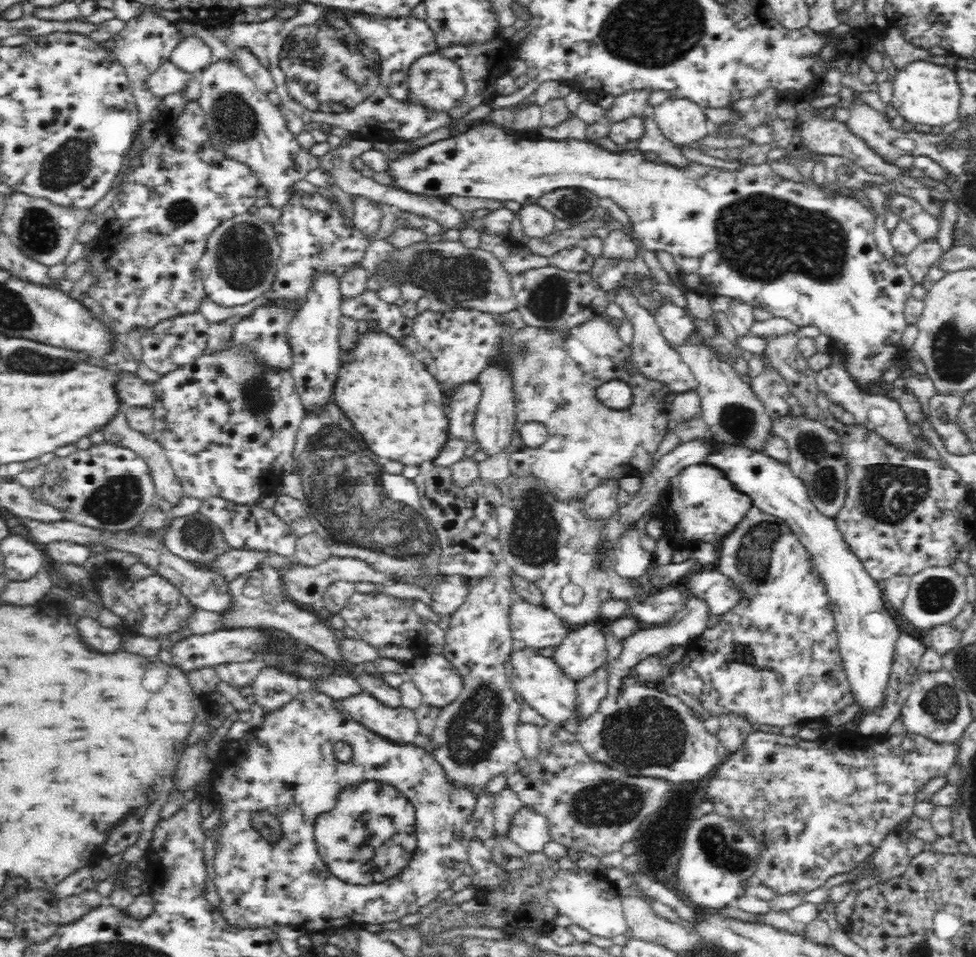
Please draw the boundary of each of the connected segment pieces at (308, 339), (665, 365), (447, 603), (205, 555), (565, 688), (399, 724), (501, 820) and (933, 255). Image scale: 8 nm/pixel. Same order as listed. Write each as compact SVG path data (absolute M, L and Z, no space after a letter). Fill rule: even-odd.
M320 276L308 292L306 302L298 316L288 326L288 339L294 351L294 364L290 368L292 384L301 405L307 414L318 414L326 410L328 404L334 403L334 390L340 378L343 359L340 350L340 318L342 318L342 302L339 281L331 276Z
M623 288L614 290L612 297L622 308L628 322L632 324L634 333L632 341L629 343L629 362L631 367L635 369L644 378L650 381L658 381L662 386L674 393L679 393L691 388L697 389L698 382L694 378L694 374L689 367L682 362L681 356L676 349L670 348L666 339L661 333L660 327L654 322L651 310L640 307L631 294L627 294Z
M460 575L443 577L431 587L434 601L430 608L438 614L450 616L460 605L464 604L470 590L470 579L466 577Z
M199 512L172 519L162 542L176 556L209 571L222 554L233 549L223 531Z
M529 647L514 652L510 651L509 675L514 691L526 699L526 702L534 707L534 710L546 723L556 727L569 727L569 723L572 722L573 728L573 725L578 725L589 717L584 715L584 711L578 709L578 694L575 681L561 672L550 657L539 655Z
M365 691L339 702L342 709L348 709L350 715L368 729L394 743L413 744L416 737L422 734L415 711L401 704L397 707L385 705Z
M505 788L495 794L493 808L493 836L507 838L516 813L523 807L523 802L516 796L513 790Z
M932 238L921 240L913 252L907 254L906 270L912 276L913 284L921 284L923 278L934 265L934 260L942 254L942 246L938 239Z

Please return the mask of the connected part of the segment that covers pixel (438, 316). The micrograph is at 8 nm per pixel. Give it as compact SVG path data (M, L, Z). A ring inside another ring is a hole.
M466 307L445 311L428 308L411 319L414 343L420 344L433 356L433 362L438 368L436 378L441 384L444 382L443 390L462 381L476 379L489 358L496 354L501 328L494 313Z

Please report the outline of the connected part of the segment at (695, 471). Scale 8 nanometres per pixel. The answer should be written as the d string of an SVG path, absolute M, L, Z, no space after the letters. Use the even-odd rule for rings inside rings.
M702 464L688 466L672 476L665 500L674 516L666 518L666 530L681 546L696 542L716 542L734 532L753 507L752 498L740 493L720 471Z

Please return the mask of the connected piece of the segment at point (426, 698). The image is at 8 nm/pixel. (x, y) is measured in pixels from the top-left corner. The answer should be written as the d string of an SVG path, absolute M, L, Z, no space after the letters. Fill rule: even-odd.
M444 654L417 656L405 666L405 676L416 682L423 704L441 709L452 704L466 688L462 673Z

